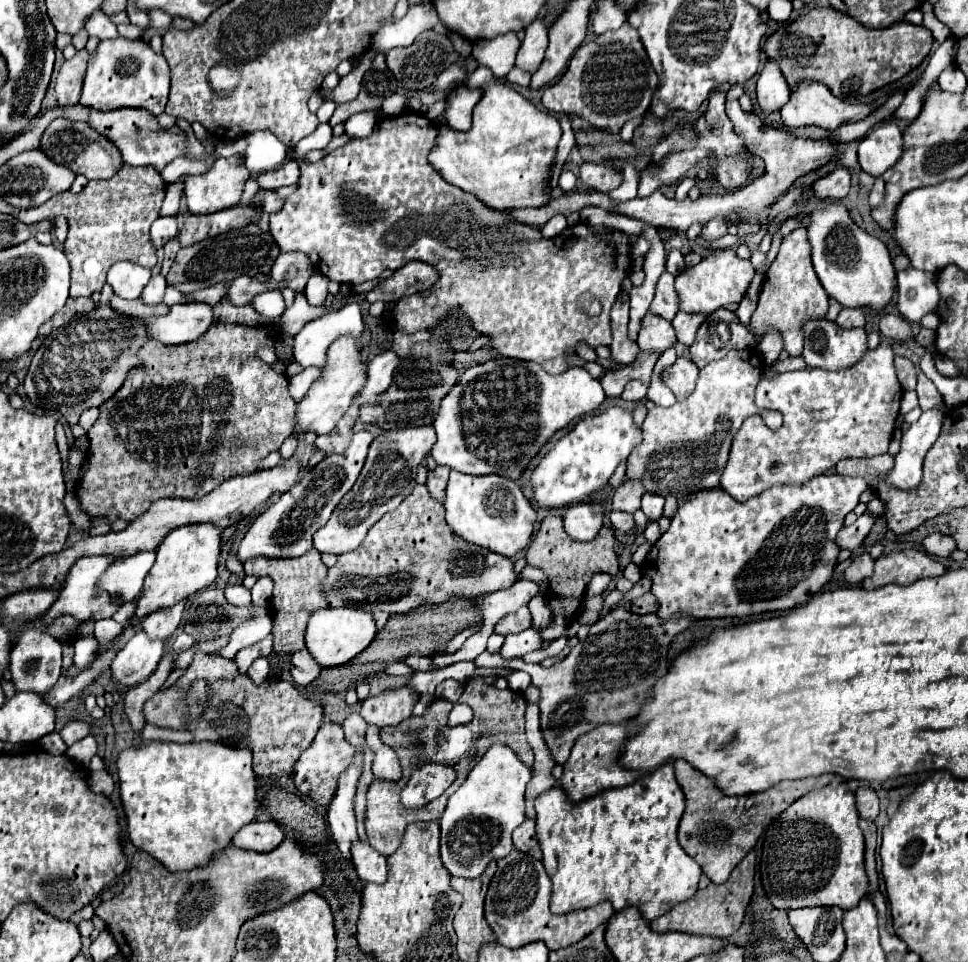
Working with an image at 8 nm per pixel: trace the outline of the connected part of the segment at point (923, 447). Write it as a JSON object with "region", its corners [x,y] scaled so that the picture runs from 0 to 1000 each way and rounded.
{"region":[[[956,427],[947,440],[939,442],[933,448],[931,469],[925,473],[923,488],[916,494],[910,494],[908,498],[927,508],[947,506],[954,496],[954,477],[970,454],[972,438],[972,427]]]}

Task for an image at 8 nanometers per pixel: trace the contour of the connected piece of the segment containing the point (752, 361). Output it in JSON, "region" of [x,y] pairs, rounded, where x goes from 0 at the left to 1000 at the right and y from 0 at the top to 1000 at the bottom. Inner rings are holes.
{"region":[[[782,363],[753,365],[747,373],[737,375],[722,386],[720,402],[708,417],[699,417],[693,423],[675,423],[668,429],[668,436],[664,438],[664,460],[654,469],[654,473],[648,479],[648,498],[650,500],[660,498],[668,512],[679,512],[685,517],[695,515],[699,519],[708,519],[724,508],[743,506],[743,496],[745,496],[747,485],[751,481],[755,458],[757,458],[759,450],[763,448],[765,440],[782,427],[782,423],[778,419],[778,409],[780,409],[780,402],[786,394],[786,386],[788,386],[786,379],[790,379],[790,377],[788,377],[788,371]],[[743,450],[747,450],[747,458],[737,463],[737,458],[741,456]],[[722,469],[726,469],[730,473],[726,473],[724,488],[718,488],[720,477],[722,477],[718,471],[722,471]]]}

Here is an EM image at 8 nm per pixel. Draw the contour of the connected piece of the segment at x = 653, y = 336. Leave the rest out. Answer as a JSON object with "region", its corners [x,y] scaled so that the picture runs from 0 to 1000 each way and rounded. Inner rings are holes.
{"region":[[[668,323],[668,327],[662,334],[662,342],[658,348],[658,359],[664,365],[681,365],[685,367],[689,361],[697,359],[699,350],[693,340],[693,336],[685,330],[679,330],[677,325]]]}

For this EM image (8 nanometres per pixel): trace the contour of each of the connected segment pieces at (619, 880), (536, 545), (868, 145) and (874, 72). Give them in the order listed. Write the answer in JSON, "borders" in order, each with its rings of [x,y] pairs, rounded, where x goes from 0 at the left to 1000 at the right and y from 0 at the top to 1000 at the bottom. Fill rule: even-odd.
{"borders":[[[[685,795],[673,806],[648,818],[621,822],[598,835],[590,833],[582,818],[573,816],[553,831],[555,870],[561,885],[561,899],[571,918],[571,949],[588,949],[613,943],[621,937],[631,937],[635,947],[650,941],[662,945],[664,953],[675,957],[689,949],[695,941],[718,930],[724,912],[724,901],[718,897],[699,874],[699,858],[708,841],[708,828],[697,812],[695,795]]],[[[565,535],[559,542],[559,548],[544,573],[544,585],[559,589],[567,602],[565,625],[571,635],[571,648],[567,650],[565,656],[559,658],[559,662],[563,666],[571,666],[571,664],[580,662],[582,654],[596,643],[596,635],[602,625],[602,616],[604,616],[608,602],[615,596],[629,596],[633,600],[639,596],[639,583],[637,583],[637,575],[635,575],[635,554],[631,548],[623,548],[613,562],[598,564],[598,562],[592,562],[584,554],[582,540],[577,535]]],[[[913,127],[900,134],[887,151],[889,176],[902,184],[912,182],[933,161],[933,142],[925,128]]],[[[840,7],[840,9],[836,9],[836,14],[827,16],[819,24],[807,26],[792,41],[796,41],[796,63],[801,63],[805,68],[817,95],[830,84],[844,84],[844,86],[854,88],[861,97],[865,97],[871,103],[892,101],[892,99],[900,97],[902,93],[908,93],[916,86],[931,82],[941,72],[945,72],[960,57],[960,53],[964,49],[964,36],[956,26],[943,26],[937,22],[929,22],[929,24],[923,24],[912,30],[900,30],[861,7]]]]}

